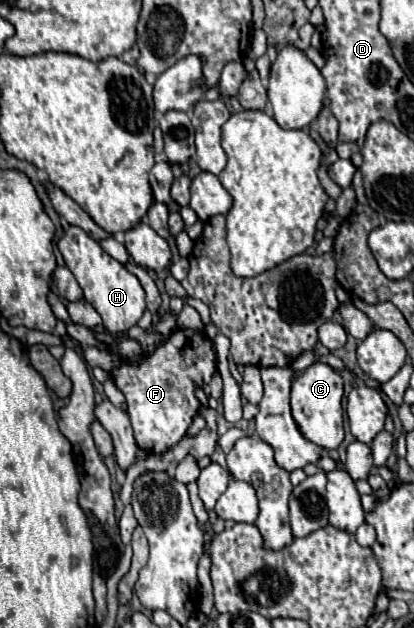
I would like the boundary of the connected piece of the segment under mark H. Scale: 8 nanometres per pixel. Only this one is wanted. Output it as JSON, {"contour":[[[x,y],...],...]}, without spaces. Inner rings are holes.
{"contour":[[[71,225],[57,245],[65,259],[65,265],[69,267],[69,271],[75,275],[77,283],[81,285],[85,301],[101,315],[103,319],[101,325],[105,327],[105,331],[115,335],[135,327],[145,311],[145,291],[139,279],[131,275],[119,261],[109,257],[101,249],[101,245],[95,239],[91,239],[81,227]]]}

